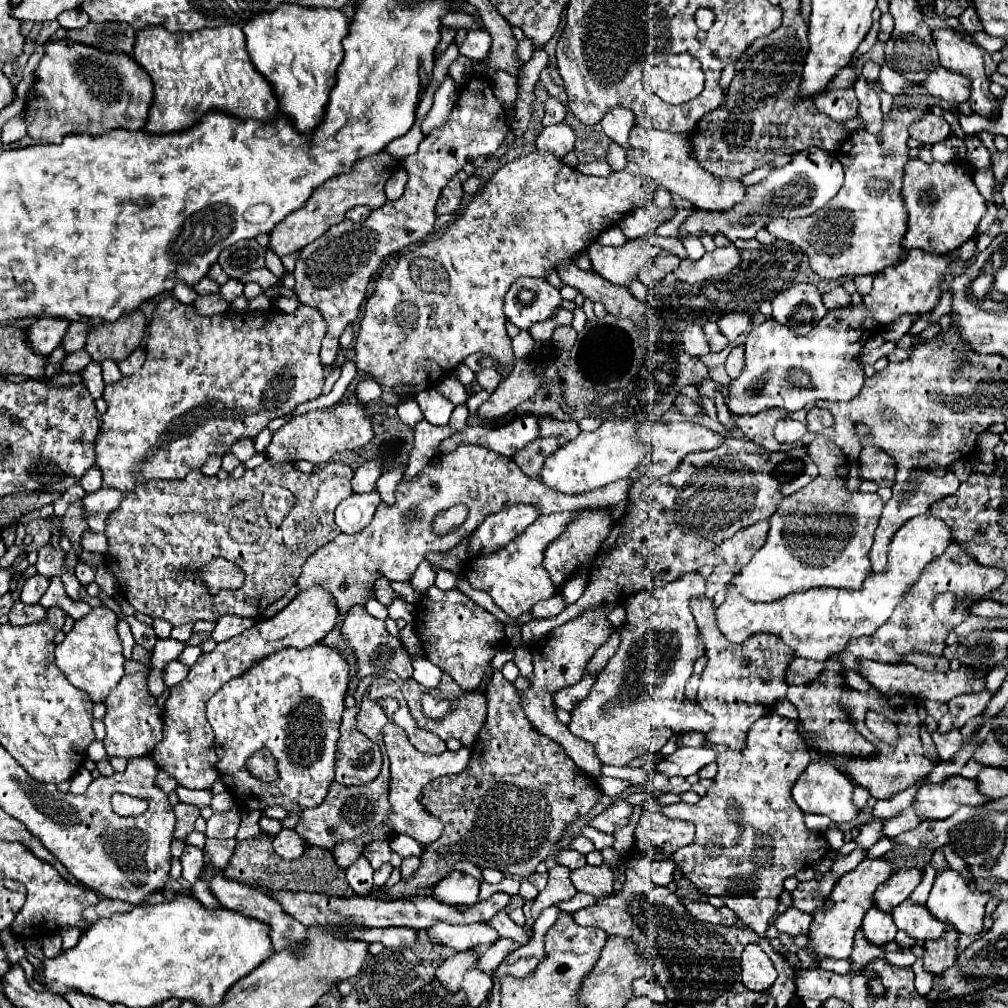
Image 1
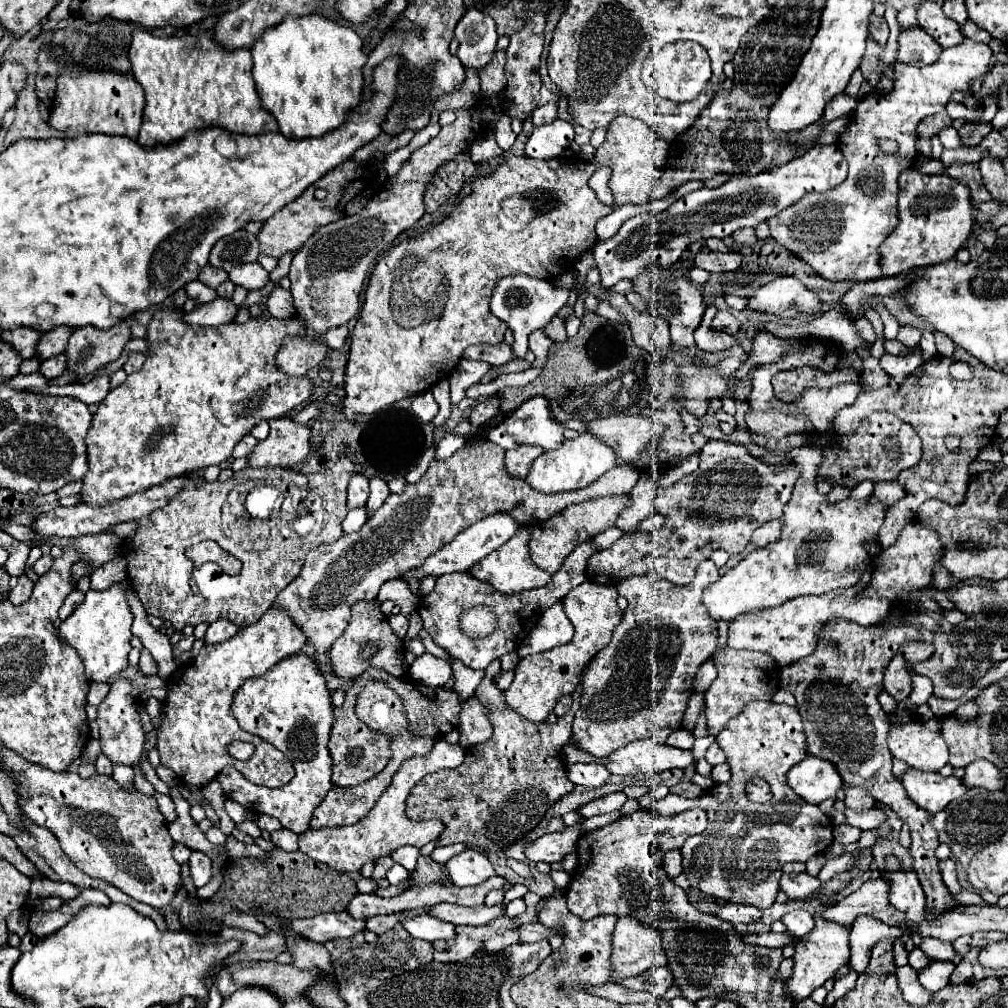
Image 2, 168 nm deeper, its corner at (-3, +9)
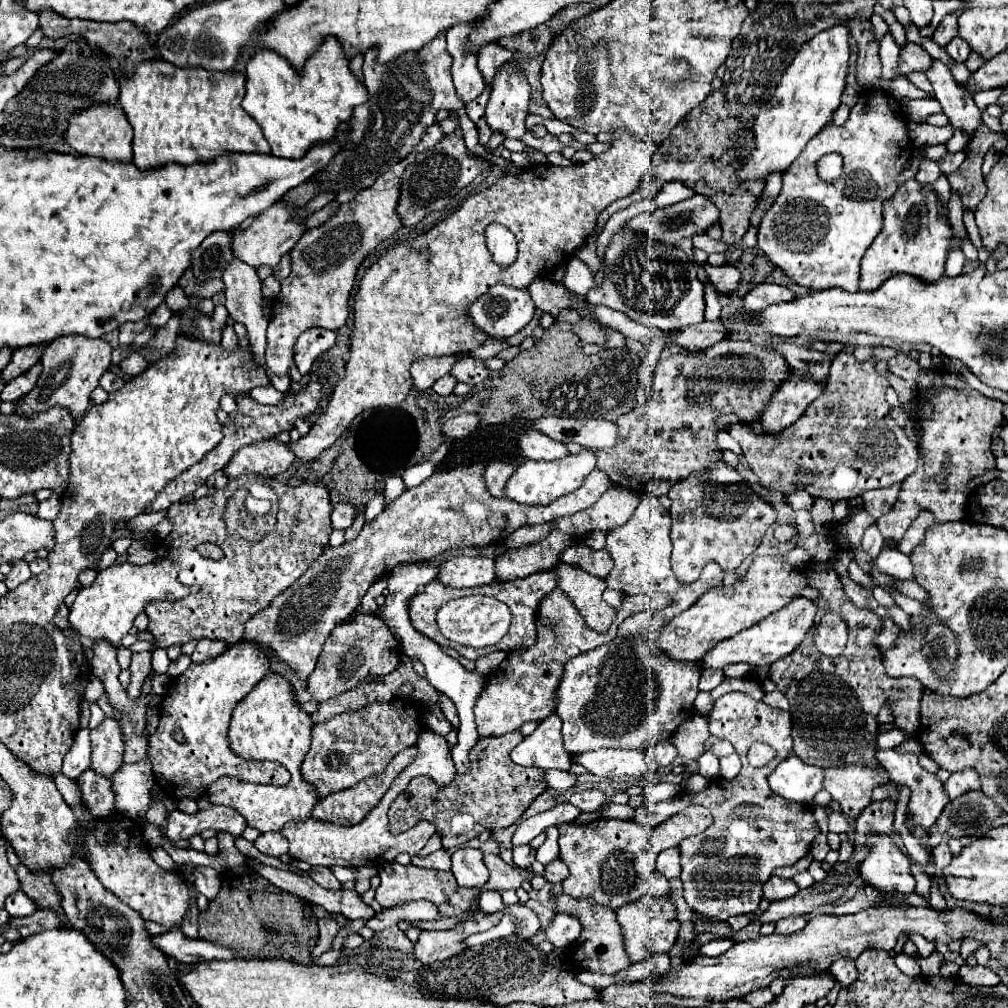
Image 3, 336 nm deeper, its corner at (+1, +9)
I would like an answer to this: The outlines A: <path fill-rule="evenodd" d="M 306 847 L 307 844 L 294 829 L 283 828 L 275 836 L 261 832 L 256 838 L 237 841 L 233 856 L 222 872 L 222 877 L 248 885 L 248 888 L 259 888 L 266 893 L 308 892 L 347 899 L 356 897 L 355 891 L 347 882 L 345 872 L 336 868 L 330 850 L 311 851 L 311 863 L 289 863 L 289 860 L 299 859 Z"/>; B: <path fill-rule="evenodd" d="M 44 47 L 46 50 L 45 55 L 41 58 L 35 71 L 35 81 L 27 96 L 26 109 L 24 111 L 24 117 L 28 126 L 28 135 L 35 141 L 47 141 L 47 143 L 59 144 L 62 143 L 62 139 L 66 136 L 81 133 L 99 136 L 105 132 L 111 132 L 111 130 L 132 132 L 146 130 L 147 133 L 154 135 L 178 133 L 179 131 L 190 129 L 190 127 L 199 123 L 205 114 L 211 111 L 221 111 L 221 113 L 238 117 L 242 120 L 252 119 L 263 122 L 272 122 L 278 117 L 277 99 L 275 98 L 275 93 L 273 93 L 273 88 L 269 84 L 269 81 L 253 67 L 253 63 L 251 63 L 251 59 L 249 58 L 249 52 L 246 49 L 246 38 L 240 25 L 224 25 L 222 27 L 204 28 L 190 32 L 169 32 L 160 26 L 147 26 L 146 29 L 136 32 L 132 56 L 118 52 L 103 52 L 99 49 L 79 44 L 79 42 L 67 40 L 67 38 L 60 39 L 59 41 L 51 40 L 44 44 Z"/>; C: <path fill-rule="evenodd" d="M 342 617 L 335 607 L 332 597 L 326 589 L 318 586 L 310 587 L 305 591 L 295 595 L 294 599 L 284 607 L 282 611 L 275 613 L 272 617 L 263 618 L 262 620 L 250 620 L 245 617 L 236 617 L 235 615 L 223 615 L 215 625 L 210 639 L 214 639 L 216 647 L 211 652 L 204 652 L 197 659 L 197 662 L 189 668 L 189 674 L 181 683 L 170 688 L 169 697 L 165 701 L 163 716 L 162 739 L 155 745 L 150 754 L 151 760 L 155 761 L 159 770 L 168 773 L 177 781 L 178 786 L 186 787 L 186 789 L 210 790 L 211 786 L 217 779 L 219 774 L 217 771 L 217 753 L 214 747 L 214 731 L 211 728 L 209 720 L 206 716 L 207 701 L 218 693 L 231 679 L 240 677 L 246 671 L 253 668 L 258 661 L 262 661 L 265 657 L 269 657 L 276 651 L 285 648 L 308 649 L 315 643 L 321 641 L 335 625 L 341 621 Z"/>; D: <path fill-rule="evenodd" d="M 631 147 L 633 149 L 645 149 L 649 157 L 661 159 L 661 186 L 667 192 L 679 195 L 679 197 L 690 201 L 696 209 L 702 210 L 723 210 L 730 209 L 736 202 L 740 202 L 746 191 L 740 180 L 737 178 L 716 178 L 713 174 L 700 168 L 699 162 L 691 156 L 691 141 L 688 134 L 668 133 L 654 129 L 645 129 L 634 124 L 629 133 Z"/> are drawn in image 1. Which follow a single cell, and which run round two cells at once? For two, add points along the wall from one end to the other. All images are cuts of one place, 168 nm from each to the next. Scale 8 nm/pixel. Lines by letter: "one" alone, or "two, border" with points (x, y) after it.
A: two, border (272, 836), (271, 847), (282, 858), (288, 860)
B: two, border (132, 56), (151, 82), (151, 103), (143, 129)
C: two, border (256, 620), (238, 635), (216, 643)
D: one

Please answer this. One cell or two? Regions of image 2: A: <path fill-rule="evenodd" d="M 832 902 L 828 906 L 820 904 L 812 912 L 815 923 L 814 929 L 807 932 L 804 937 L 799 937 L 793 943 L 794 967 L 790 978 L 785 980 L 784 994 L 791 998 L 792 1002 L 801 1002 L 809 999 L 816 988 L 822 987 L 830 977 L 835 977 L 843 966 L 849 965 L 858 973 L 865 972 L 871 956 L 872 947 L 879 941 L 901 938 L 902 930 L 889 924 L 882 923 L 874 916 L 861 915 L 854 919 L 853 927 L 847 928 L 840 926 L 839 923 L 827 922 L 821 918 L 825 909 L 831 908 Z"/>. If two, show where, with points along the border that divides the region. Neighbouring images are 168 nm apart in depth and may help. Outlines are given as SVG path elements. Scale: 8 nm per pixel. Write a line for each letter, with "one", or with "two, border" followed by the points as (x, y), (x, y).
A: two, border (849, 928), (849, 946), (849, 964)

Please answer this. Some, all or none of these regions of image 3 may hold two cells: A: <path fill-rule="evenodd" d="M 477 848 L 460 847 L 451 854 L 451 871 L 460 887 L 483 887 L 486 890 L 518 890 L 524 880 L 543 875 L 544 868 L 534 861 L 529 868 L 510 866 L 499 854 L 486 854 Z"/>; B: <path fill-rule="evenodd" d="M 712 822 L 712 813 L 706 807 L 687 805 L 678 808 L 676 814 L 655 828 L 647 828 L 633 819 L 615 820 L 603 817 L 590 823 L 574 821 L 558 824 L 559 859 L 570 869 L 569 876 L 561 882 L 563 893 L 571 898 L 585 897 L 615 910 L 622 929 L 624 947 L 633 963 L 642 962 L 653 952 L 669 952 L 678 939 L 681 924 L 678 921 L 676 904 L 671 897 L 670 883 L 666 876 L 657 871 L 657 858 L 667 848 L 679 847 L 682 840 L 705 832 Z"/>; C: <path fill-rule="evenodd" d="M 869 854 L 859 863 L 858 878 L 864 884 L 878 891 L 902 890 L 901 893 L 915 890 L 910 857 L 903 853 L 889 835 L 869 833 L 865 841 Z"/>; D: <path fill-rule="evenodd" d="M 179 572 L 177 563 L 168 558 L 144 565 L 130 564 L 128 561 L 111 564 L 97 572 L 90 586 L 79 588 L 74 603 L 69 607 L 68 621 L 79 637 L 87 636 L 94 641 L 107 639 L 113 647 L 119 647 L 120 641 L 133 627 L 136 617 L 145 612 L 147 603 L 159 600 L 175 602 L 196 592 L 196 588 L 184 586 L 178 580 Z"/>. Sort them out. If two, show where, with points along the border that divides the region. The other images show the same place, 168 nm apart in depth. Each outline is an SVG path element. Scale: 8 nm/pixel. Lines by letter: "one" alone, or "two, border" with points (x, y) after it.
A: two, border (484, 856), (484, 862), (489, 875), (483, 886)
B: two, border (670, 896), (643, 894), (639, 898), (624, 903), (615, 911)
C: one
D: one

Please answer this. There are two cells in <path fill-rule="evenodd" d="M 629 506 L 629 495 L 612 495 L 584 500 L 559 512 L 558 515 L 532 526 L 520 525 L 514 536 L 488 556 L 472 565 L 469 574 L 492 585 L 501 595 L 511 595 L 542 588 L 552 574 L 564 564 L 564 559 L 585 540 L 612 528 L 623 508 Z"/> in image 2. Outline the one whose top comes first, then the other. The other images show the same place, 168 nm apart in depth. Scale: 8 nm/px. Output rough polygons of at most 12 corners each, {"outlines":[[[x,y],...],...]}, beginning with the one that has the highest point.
{"outlines":[[[629,495],[584,500],[531,526],[535,566],[554,574],[612,528]],[[531,526],[472,565],[469,574],[501,595],[542,588]]]}

